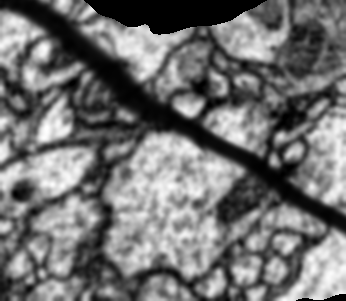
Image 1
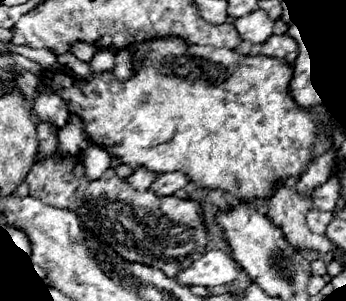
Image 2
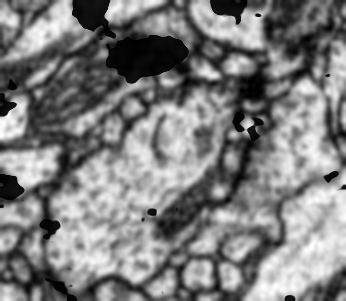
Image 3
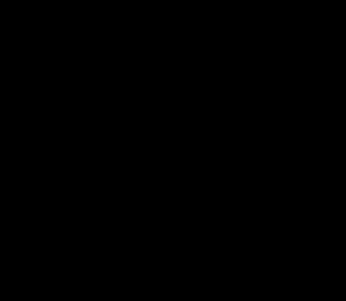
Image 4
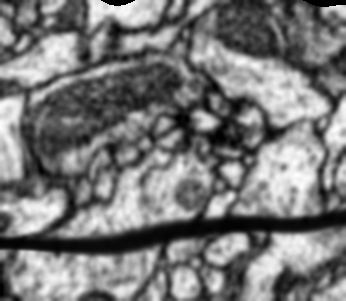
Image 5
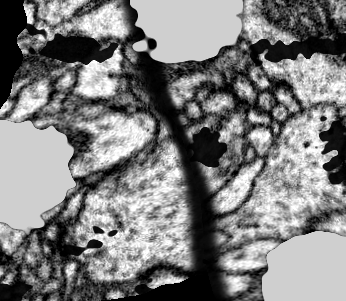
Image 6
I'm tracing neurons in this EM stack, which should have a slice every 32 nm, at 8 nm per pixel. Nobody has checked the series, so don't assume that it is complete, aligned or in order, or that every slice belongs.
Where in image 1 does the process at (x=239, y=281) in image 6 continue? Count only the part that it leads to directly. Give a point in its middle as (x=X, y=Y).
(x=277, y=271)

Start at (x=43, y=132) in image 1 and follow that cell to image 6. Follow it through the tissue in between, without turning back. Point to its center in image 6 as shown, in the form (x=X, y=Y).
(x=101, y=72)

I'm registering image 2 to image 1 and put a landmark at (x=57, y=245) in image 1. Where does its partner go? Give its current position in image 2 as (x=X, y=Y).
(x=312, y=208)

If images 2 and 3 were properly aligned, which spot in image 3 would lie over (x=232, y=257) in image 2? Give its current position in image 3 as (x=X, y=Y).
(x=11, y=146)

